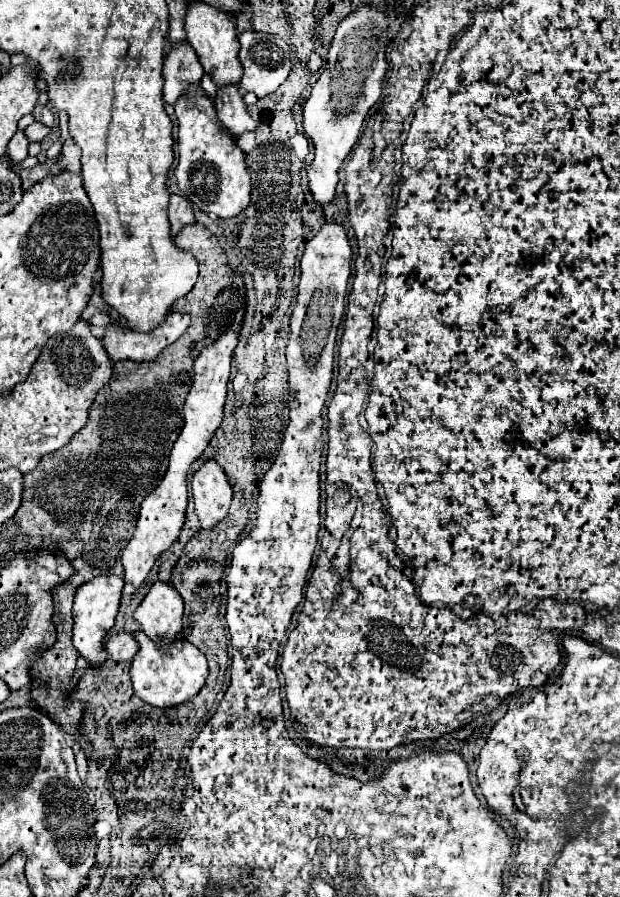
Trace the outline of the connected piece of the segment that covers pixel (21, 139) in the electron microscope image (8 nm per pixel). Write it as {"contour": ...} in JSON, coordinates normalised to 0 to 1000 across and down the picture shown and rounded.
{"contour":[[[27,146],[21,151],[21,155],[15,157],[15,168],[11,168],[11,175],[18,177],[18,182],[27,184],[27,182],[34,182],[44,175],[44,162],[47,162],[47,157],[44,157],[40,148]]]}

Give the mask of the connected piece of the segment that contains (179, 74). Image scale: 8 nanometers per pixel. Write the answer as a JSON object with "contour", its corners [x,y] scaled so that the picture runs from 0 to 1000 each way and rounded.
{"contour":[[[305,48],[276,52],[273,61],[266,64],[263,86],[266,86],[263,113],[273,117],[282,117],[282,113],[292,106],[302,106],[308,97],[318,97],[324,93],[327,77]]]}

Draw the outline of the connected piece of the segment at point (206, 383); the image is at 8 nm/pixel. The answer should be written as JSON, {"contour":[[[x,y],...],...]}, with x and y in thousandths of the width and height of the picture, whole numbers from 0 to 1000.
{"contour":[[[376,358],[350,376],[350,380],[327,387],[318,400],[311,402],[311,427],[308,427],[308,434],[295,452],[295,478],[273,505],[273,518],[269,518],[266,532],[244,547],[244,552],[234,554],[234,559],[227,561],[218,594],[195,619],[198,632],[202,632],[202,641],[198,641],[198,648],[202,648],[198,661],[202,663],[218,661],[218,657],[224,657],[224,652],[237,645],[250,623],[266,612],[273,612],[292,594],[292,588],[298,583],[298,567],[302,567],[302,527],[308,523],[308,516],[327,507],[344,483],[350,480],[350,476],[360,469],[360,452],[363,452],[363,440],[366,440],[373,400],[385,382],[385,373],[389,373],[389,360]]]}

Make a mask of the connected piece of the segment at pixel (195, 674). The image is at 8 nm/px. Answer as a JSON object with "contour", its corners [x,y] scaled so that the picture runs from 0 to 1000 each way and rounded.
{"contour":[[[227,703],[218,706],[218,712],[224,715],[224,728],[211,739],[211,759],[215,773],[227,781],[256,790],[273,790],[305,781],[324,770],[337,748],[331,730],[315,719],[298,712],[285,712],[279,719],[247,719],[247,715],[240,715]]]}

